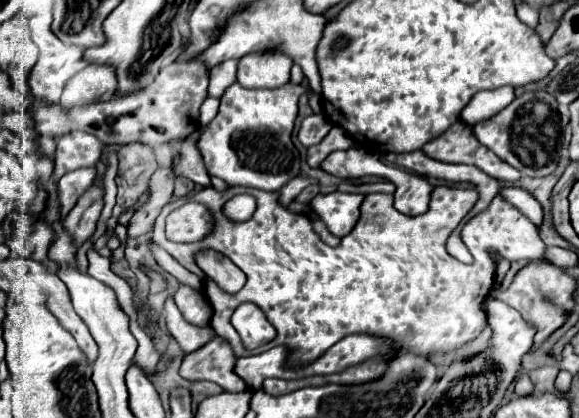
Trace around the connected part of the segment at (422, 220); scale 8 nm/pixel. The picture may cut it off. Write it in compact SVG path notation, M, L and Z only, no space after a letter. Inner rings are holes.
M439 185L431 193L429 211L409 217L393 207L393 195L371 193L365 197L367 205L355 229L343 237L337 247L329 247L311 229L309 217L293 215L281 205L279 191L259 191L249 187L215 191L213 187L205 187L163 207L153 227L153 241L199 277L205 275L193 261L197 249L219 249L247 275L245 287L235 295L225 293L213 281L207 281L205 285L205 295L213 305L211 327L217 327L217 335L225 337L237 355L247 355L251 351L243 347L237 331L229 325L229 315L239 303L251 301L261 307L277 329L277 339L269 341L265 347L289 347L303 365L317 361L333 343L351 333L391 337L397 353L431 357L471 343L487 327L483 303L495 283L493 275L497 259L493 253L511 261L535 261L543 259L545 253L537 227L497 194L489 209L475 215L463 227L463 241L473 255L473 263L465 265L453 259L445 251L445 241L473 209L477 199L477 189ZM239 193L249 193L257 199L257 209L245 223L227 221L221 213L223 203ZM189 201L209 207L211 215L215 215L215 235L207 235L201 243L171 243L165 237L165 217Z

